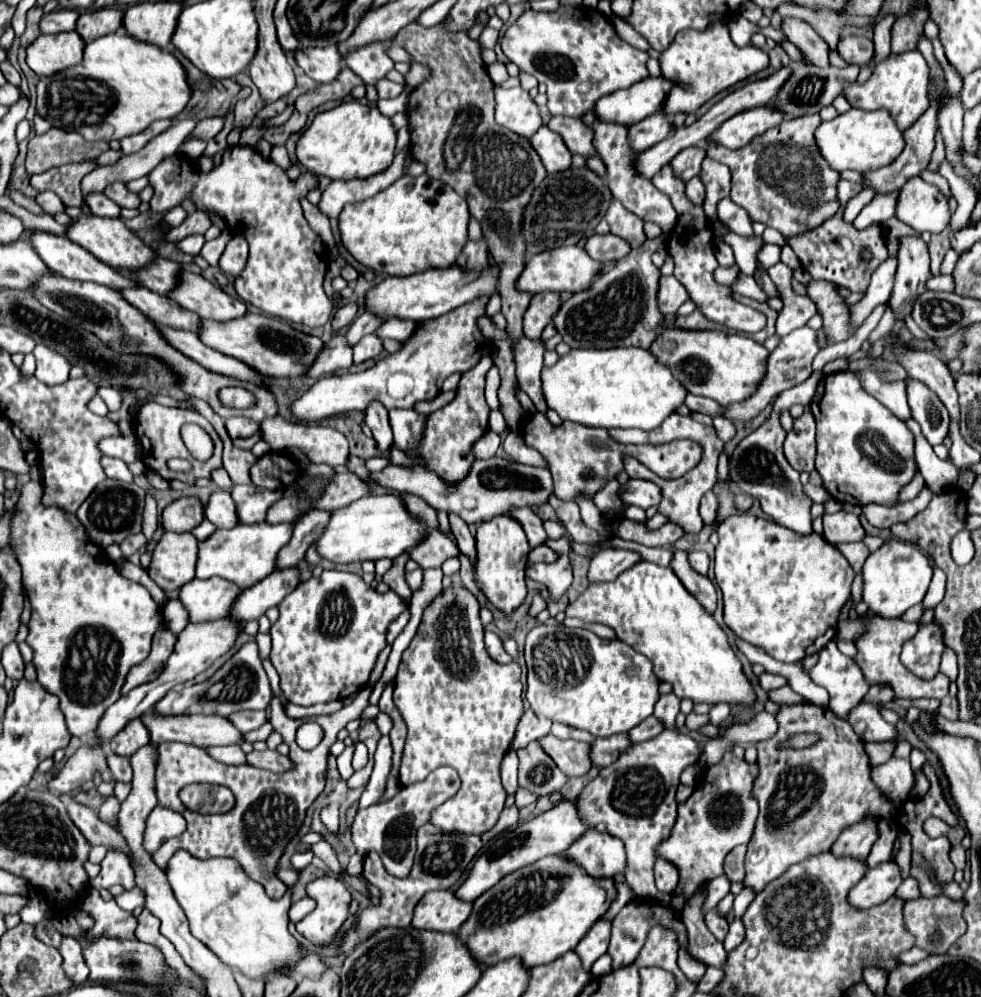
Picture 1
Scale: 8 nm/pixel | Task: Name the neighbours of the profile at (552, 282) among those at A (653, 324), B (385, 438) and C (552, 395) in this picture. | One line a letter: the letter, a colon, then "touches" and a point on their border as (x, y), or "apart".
A: touches (592, 283)
B: apart
C: apart

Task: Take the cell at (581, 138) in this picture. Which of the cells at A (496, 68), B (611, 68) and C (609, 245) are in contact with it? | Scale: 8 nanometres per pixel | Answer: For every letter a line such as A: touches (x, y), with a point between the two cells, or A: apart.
A: apart
B: touches (567, 116)
C: apart

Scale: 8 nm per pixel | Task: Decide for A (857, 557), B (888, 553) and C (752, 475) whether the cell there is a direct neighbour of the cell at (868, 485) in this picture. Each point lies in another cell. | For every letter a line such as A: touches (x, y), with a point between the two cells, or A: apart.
A: apart
B: apart
C: touches (815, 390)

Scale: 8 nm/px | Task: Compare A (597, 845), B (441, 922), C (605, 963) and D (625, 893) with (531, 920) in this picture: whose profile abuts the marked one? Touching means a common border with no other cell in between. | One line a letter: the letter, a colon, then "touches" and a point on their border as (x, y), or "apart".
A: touches (584, 869)
B: touches (466, 919)
C: apart
D: touches (612, 900)

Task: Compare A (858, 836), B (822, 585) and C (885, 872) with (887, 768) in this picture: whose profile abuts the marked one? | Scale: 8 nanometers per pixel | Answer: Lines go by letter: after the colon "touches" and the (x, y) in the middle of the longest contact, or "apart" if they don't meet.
A: apart
B: apart
C: apart

